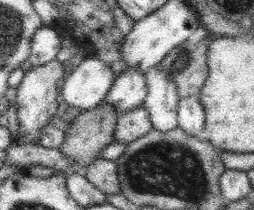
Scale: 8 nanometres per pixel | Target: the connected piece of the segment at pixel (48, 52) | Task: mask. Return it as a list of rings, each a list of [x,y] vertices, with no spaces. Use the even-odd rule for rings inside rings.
[[[43,24],[32,37],[31,53],[28,59],[32,67],[39,67],[56,59],[61,49],[60,33],[56,32],[54,25]]]

